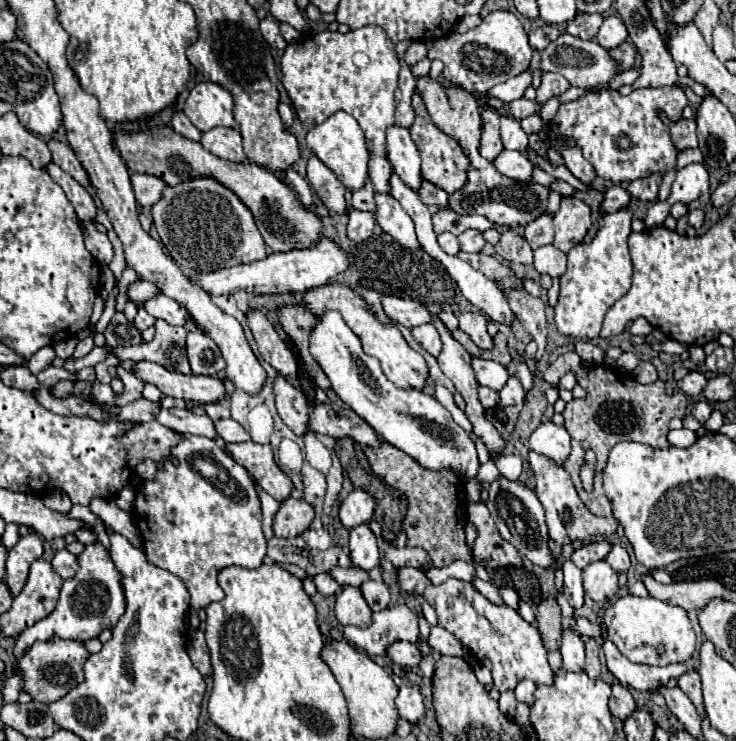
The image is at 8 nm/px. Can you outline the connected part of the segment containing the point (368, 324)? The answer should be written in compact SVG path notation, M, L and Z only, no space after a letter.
M328 284L328 286L322 286L322 288L316 288L316 290L306 292L304 302L308 304L308 308L310 308L312 314L322 314L322 312L326 312L326 310L336 310L336 312L340 312L342 318L344 318L344 322L346 322L346 324L356 332L356 336L362 340L364 352L366 352L368 356L374 356L374 358L380 360L384 374L386 374L388 380L394 382L398 388L402 388L402 390L410 390L410 388L422 390L422 388L426 386L426 378L428 378L426 360L406 344L406 340L402 338L402 334L398 332L398 328L396 328L394 324L380 324L380 322L368 312L368 306L364 304L364 300L362 300L354 290L350 290L348 286L342 286L342 284Z

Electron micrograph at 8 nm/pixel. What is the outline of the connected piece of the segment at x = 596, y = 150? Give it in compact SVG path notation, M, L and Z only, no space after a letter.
M666 86L666 88L636 88L632 90L632 94L622 96L618 90L588 90L586 94L582 94L578 100L572 102L564 102L560 104L550 130L554 126L554 132L564 136L564 138L572 138L576 142L576 146L582 150L584 158L596 168L598 176L604 180L610 180L612 184L620 184L620 182L632 182L638 178L646 178L654 172L668 172L676 166L676 148L670 140L670 132L668 126L662 124L658 110L664 110L668 114L668 118L672 122L682 118L682 108L686 106L686 96L684 90L678 86Z

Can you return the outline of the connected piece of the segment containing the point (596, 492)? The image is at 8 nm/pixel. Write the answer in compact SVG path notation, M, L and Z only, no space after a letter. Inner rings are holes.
M566 352L558 356L544 371L543 378L556 386L560 378L566 372L574 372L576 380L582 388L588 390L588 396L584 400L572 400L566 404L564 420L566 430L572 438L572 452L568 460L564 462L564 470L572 476L575 488L586 504L586 508L596 516L612 516L610 500L606 498L602 488L602 476L604 466L608 462L608 452L614 448L616 442L622 440L634 440L648 444L652 448L668 448L668 424L672 418L684 418L688 398L684 392L676 390L674 396L666 396L664 382L658 380L654 384L640 384L632 378L632 374L624 374L618 370L612 370L608 366L582 366L582 360L576 352ZM586 450L594 450L596 454L596 474L594 474L594 488L592 492L586 492L580 480L580 468L582 458Z

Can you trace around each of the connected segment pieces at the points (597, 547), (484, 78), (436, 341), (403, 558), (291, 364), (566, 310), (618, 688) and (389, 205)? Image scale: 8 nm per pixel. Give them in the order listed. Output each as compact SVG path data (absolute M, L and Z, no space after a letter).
M592 542L588 546L582 546L580 550L574 550L572 554L572 562L578 566L578 568L586 568L590 566L592 562L598 562L598 560L604 560L610 552L612 544L610 542Z
M490 12L480 26L468 30L466 34L448 34L438 40L424 42L428 46L430 60L442 60L444 72L442 76L454 84L462 84L468 92L488 94L488 90L508 78L518 76L530 64L532 50L528 44L528 36L520 24L520 20L512 12Z
M422 324L422 326L416 326L412 328L412 336L414 340L424 348L428 350L432 356L438 356L440 350L442 350L442 340L436 332L436 328L432 324Z
M372 520L368 526L370 526L370 530L378 536L380 548L386 552L386 558L388 558L396 568L400 568L400 566L412 566L412 568L426 570L426 568L432 564L432 558L428 558L428 552L426 552L426 550L408 548L408 546L398 548L398 546L394 546L394 544L388 544L388 542L382 540L382 536L380 536L380 526L378 526L374 520Z
M248 310L246 318L248 318L248 326L252 330L252 336L254 336L256 344L258 344L258 352L262 354L262 358L268 364L272 364L282 376L296 374L298 366L296 366L296 358L294 358L292 350L278 336L278 332L268 322L264 312Z
M628 206L602 218L602 226L590 244L576 244L566 256L568 266L560 276L560 296L554 306L558 332L574 340L592 340L600 334L604 314L630 290L632 260L628 252L632 210Z
M612 684L612 698L610 698L610 712L612 716L626 720L636 710L636 702L630 694L630 690L622 684Z
M376 194L376 220L382 226L382 230L390 234L396 242L400 242L404 248L420 248L414 232L414 222L394 196Z

